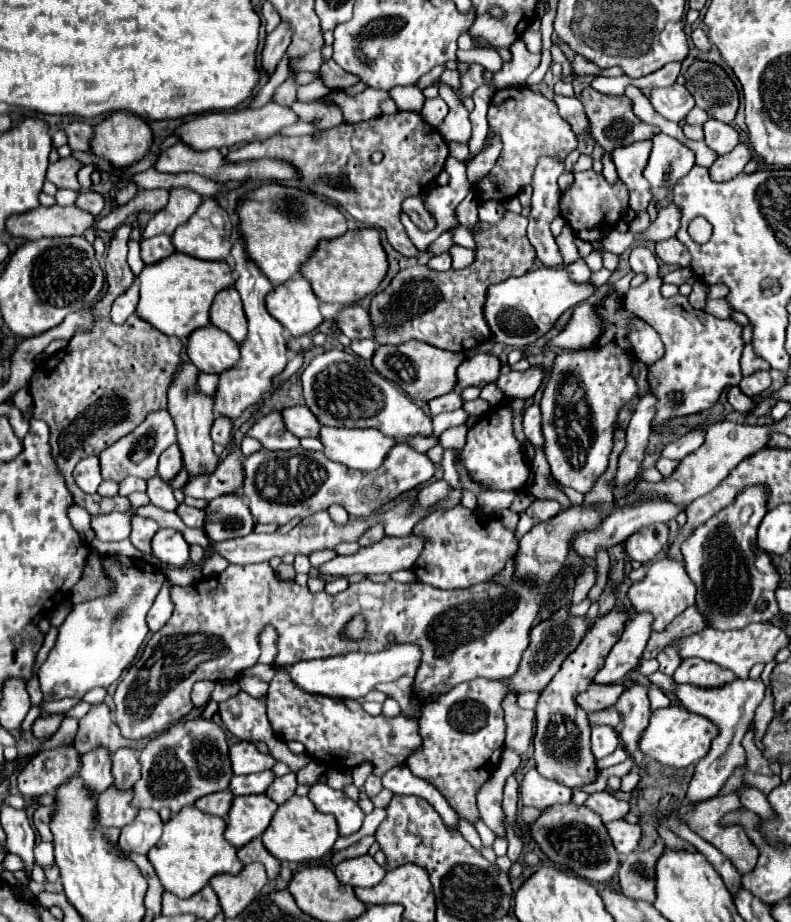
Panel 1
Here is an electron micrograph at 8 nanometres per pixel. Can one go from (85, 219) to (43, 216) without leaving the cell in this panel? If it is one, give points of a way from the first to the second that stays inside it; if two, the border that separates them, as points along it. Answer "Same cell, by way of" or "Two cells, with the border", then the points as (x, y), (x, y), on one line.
Same cell, by way of (64, 224)

